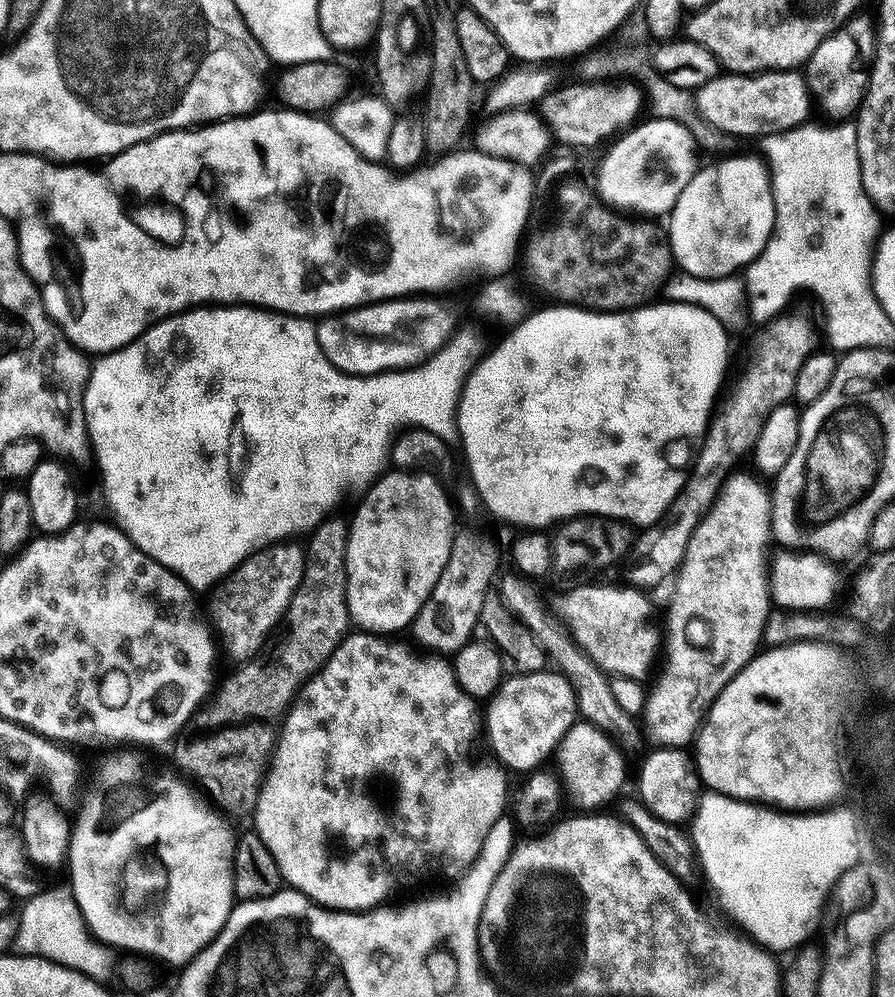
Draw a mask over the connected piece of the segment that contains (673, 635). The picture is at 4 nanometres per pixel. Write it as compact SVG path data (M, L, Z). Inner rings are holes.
M733 471L725 477L724 484L721 485L720 492L716 495L716 501L708 509L708 513L698 522L698 526L690 538L690 546L686 546L684 561L680 563L680 567L674 576L676 589L673 590L672 601L668 604L669 636L668 632L666 636L666 648L670 650L668 654L669 665L665 668L664 673L661 674L660 681L657 682L653 690L651 688L647 693L642 713L642 720L648 723L648 728L652 731L653 738L657 740L655 743L665 748L683 749L685 746L693 743L694 737L702 721L705 719L708 709L716 701L716 696L752 661L752 657L757 655L758 647L756 648L756 646L761 643L764 626L770 613L770 606L768 606L768 604L770 605L770 552L768 554L768 544L771 545L773 543L772 498L763 479L757 478L751 471L749 471L750 473L738 471ZM691 628L696 628L696 636L692 636Z

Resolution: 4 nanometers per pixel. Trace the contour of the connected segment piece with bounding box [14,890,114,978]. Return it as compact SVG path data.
M37 891L35 896L23 901L24 909L18 915L15 951L25 956L41 956L93 978L104 978L107 972L109 975L114 968L113 953L88 931L75 900L43 892Z

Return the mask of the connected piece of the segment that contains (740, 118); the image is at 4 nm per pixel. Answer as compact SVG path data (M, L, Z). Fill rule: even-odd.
M769 69L757 73L720 74L695 91L696 108L718 130L734 136L768 135L794 130L809 118L812 94L805 75L798 70Z

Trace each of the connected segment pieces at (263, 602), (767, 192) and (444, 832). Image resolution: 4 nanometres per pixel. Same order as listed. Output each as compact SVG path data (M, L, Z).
M296 542L272 544L253 556L247 556L219 585L220 597L212 604L210 620L223 651L225 648L236 662L252 659L264 647L274 629L283 621L290 598L302 582L305 545L292 543Z
M756 156L716 160L703 165L686 182L686 190L667 217L668 236L666 232L672 259L681 273L698 279L731 277L762 254L774 230L775 202L768 165Z
M363 630L353 631L344 637L344 640L336 647L334 654L318 669L317 672L304 683L303 688L296 693L291 708L288 709L280 726L276 751L269 763L268 773L264 776L264 784L258 794L258 802L254 813L254 831L266 842L266 850L274 858L274 862L280 871L280 879L291 891L301 892L305 898L314 901L322 908L335 910L338 912L366 912L370 908L379 908L391 898L395 892L400 892L403 888L411 889L419 885L421 881L412 876L406 876L408 872L396 872L382 868L382 856L378 856L378 848L374 848L374 842L370 840L368 834L388 834L383 824L376 824L376 819L371 818L370 814L364 813L368 808L364 796L360 791L364 789L362 782L370 772L376 769L383 769L390 772L400 781L400 790L403 793L404 805L401 807L402 815L412 824L408 828L416 834L426 834L428 848L436 852L436 860L442 864L442 868L448 868L448 882L455 881L464 875L471 868L473 862L478 858L482 850L482 842L486 842L486 834L490 834L490 826L498 822L500 816L505 815L506 809L510 804L510 792L508 796L508 780L504 777L505 771L498 766L494 768L490 764L468 764L468 747L472 744L472 739L478 732L478 708L477 701L456 685L456 675L452 673L452 665L447 659L436 656L428 656L426 660L415 656L402 644L391 644L391 639L381 638L379 635Z

